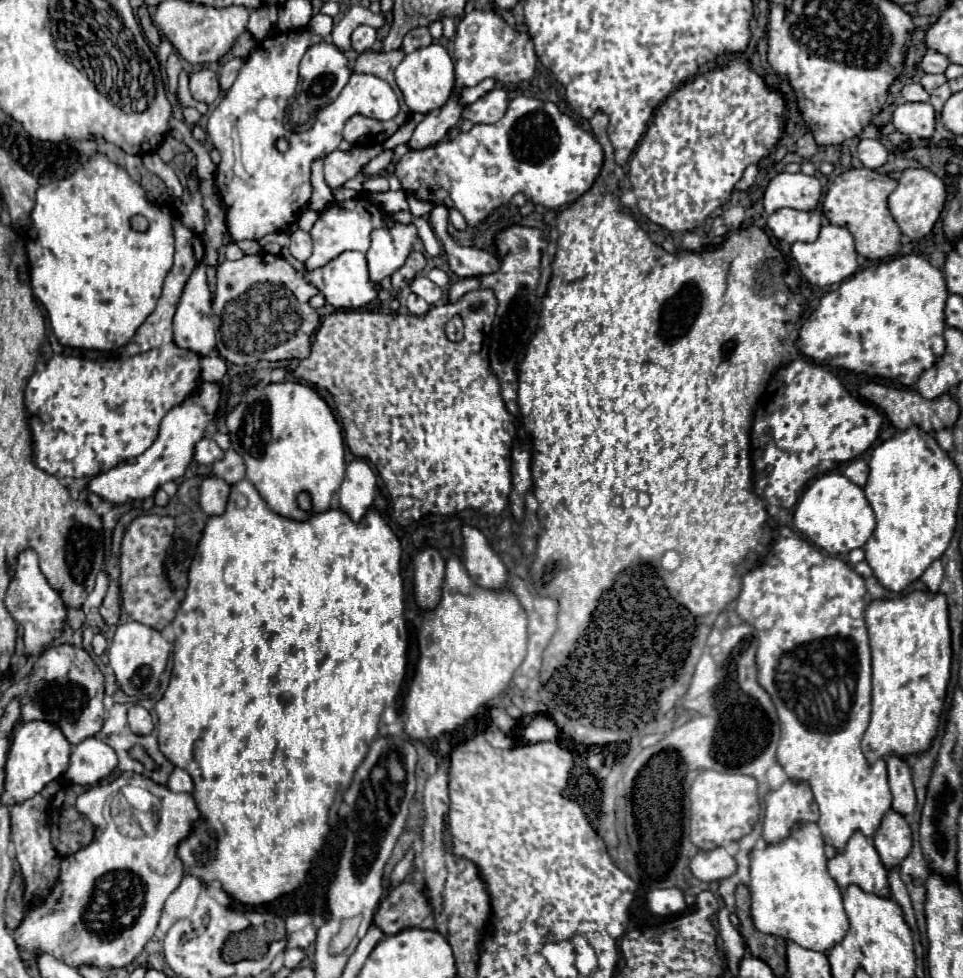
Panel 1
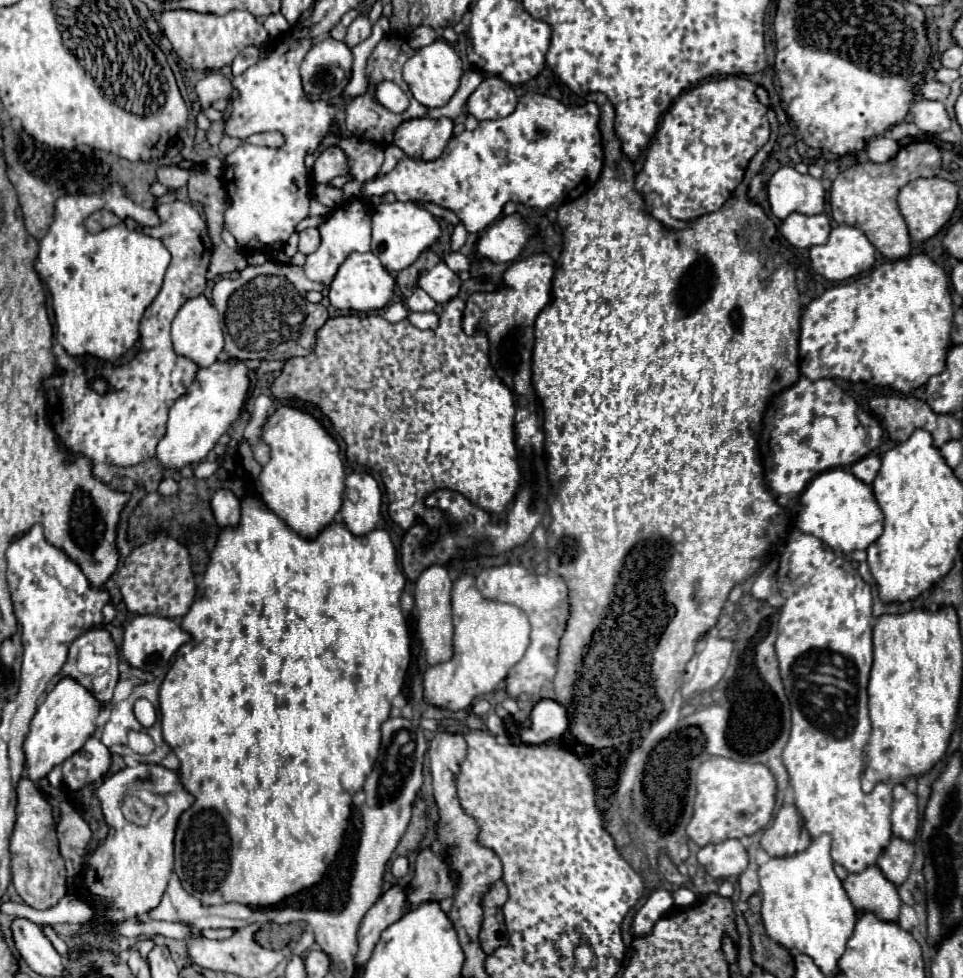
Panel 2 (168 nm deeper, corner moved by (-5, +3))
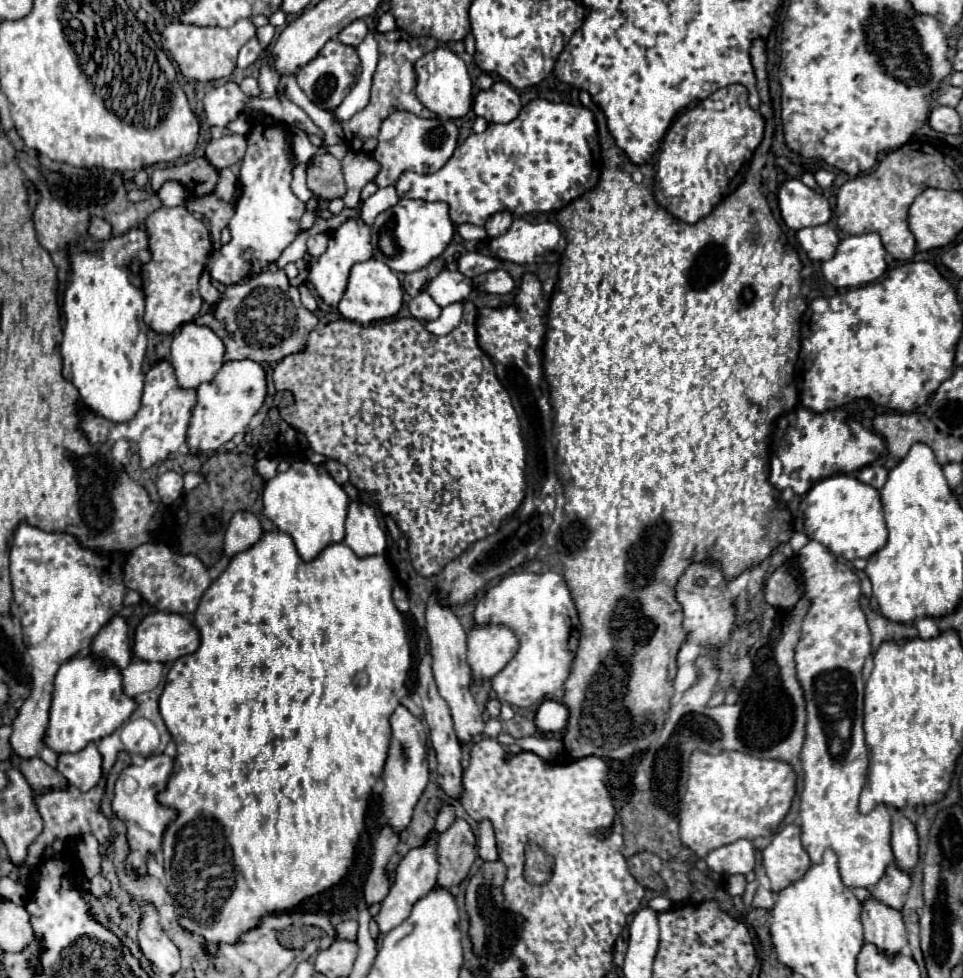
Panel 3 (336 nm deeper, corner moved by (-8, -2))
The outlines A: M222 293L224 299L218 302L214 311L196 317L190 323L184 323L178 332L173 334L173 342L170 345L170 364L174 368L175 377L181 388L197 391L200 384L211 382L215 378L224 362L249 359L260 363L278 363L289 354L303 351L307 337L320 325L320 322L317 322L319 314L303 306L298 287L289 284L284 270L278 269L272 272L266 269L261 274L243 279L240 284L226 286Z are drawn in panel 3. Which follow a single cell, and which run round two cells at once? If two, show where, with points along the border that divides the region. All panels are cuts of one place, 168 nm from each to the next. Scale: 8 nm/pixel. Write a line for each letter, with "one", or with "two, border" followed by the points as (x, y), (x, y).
A: two, border (193, 322), (199, 325), (206, 325), (222, 341), (224, 345), (224, 361)

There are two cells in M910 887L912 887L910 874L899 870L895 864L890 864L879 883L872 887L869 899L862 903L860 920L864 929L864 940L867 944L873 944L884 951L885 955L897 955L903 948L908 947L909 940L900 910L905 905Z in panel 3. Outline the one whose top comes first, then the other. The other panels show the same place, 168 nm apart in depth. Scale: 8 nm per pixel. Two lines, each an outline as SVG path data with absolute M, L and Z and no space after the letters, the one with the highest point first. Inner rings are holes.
M890 864L879 883L872 887L871 896L881 904L900 911L905 905L910 887L912 887L910 874L899 870L895 864Z
M870 896L862 903L860 920L865 942L884 951L885 955L897 955L908 947L901 911L893 910Z

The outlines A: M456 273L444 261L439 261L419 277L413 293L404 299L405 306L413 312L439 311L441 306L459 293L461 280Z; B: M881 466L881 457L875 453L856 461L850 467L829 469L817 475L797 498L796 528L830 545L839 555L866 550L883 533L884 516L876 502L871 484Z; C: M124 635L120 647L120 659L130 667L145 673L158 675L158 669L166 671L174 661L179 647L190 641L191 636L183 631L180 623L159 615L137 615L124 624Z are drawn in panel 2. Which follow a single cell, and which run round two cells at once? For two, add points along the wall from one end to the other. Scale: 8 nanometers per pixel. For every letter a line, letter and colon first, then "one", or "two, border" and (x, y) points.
A: two, border (416, 286), (419, 286), (440, 306)
B: two, border (847, 469), (860, 480), (870, 485)
C: one

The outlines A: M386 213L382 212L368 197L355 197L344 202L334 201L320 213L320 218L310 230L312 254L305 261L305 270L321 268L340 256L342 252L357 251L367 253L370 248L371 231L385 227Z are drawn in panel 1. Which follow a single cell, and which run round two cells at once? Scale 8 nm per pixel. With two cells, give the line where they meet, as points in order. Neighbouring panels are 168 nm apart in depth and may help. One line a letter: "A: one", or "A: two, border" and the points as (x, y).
A: one

